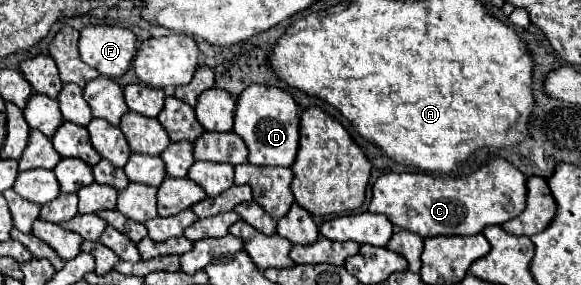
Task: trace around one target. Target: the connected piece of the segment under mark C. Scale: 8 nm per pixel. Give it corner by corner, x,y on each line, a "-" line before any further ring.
487,156
483,166
471,174
449,176
449,174
425,174
425,172
405,172
405,174
383,174
373,184
373,196
369,212
385,214
393,226
415,232
423,238
461,234
479,234
485,226
503,224
515,218
527,200
525,176
501,156

